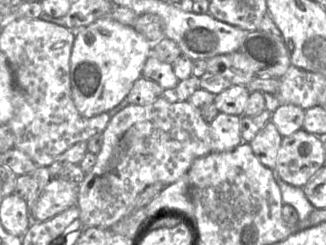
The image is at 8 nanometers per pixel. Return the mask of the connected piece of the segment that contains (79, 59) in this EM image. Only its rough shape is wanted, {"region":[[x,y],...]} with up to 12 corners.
{"region":[[101,17],[75,31],[72,98],[90,118],[122,102],[153,44]]}

